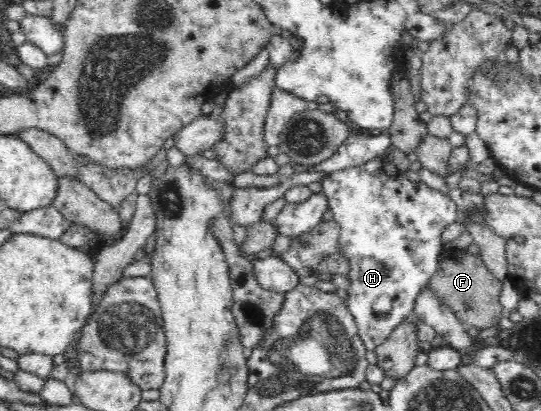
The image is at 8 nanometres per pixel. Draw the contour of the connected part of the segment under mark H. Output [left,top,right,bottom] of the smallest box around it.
[321,150,457,351]

